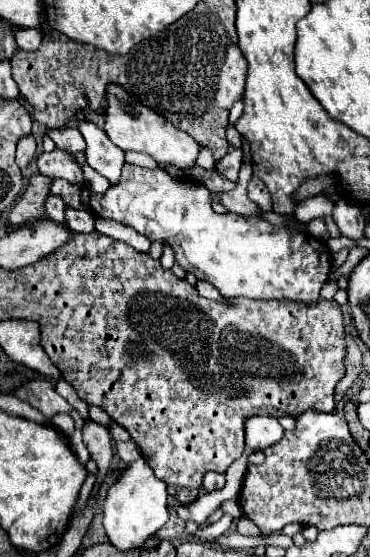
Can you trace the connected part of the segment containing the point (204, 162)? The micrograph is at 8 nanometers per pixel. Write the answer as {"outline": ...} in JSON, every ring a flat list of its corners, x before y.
{"outline":[[200,150,200,154,198,154,198,158,196,158,196,166,200,166,200,168,204,168,204,170,214,170,214,164,216,164,216,160,212,158,212,154,210,154,210,150]]}

